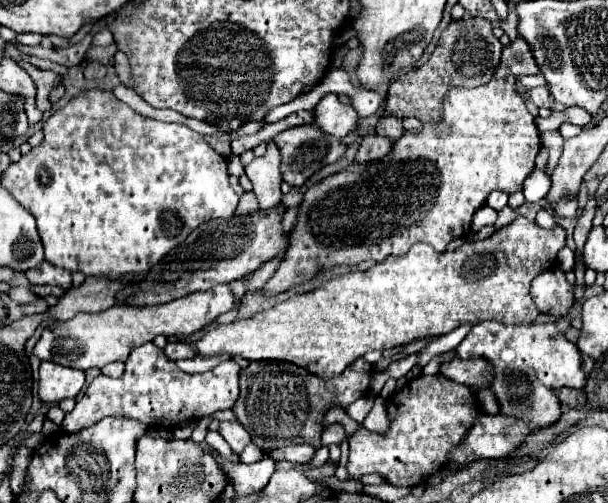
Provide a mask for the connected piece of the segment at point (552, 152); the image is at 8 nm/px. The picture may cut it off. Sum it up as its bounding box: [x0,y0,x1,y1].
[541,130,563,178]

